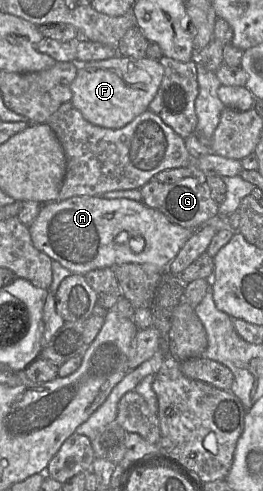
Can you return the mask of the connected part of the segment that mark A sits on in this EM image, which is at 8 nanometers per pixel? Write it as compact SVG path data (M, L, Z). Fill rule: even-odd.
M74 196L42 203L38 216L28 228L33 245L38 250L58 261L71 273L81 275L123 263L152 264L160 270L168 270L171 261L195 230L172 223L163 213L142 201L97 196ZM123 231L128 232L130 238L142 237L145 241L144 250L135 253L129 242L117 243L116 236Z

